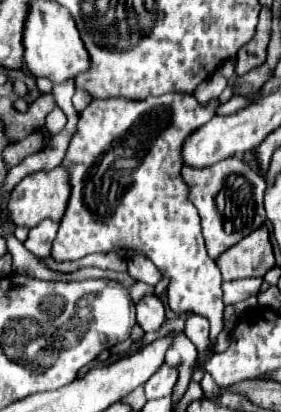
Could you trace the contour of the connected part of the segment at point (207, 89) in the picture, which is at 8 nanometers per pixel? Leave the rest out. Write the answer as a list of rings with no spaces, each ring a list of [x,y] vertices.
[[[216,71],[195,89],[193,95],[199,99],[199,103],[207,103],[209,99],[219,97],[225,87],[227,87],[227,79]]]

